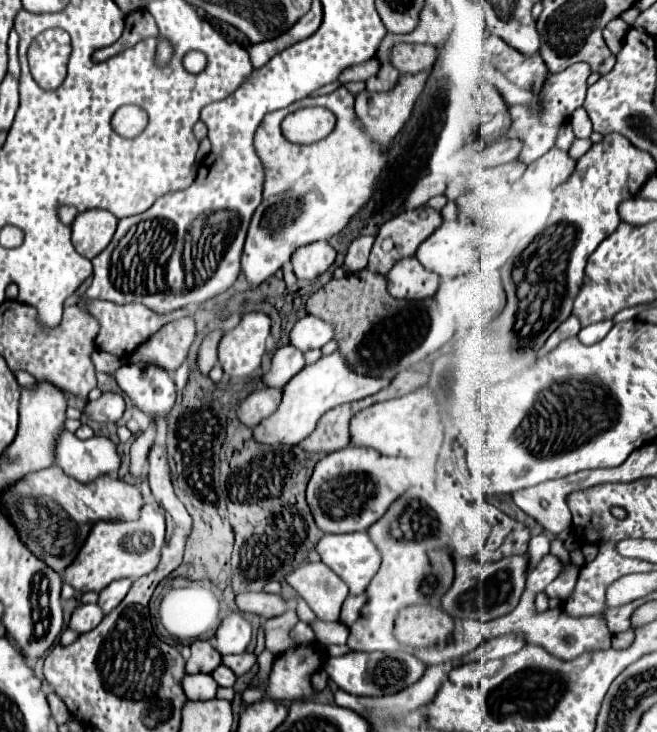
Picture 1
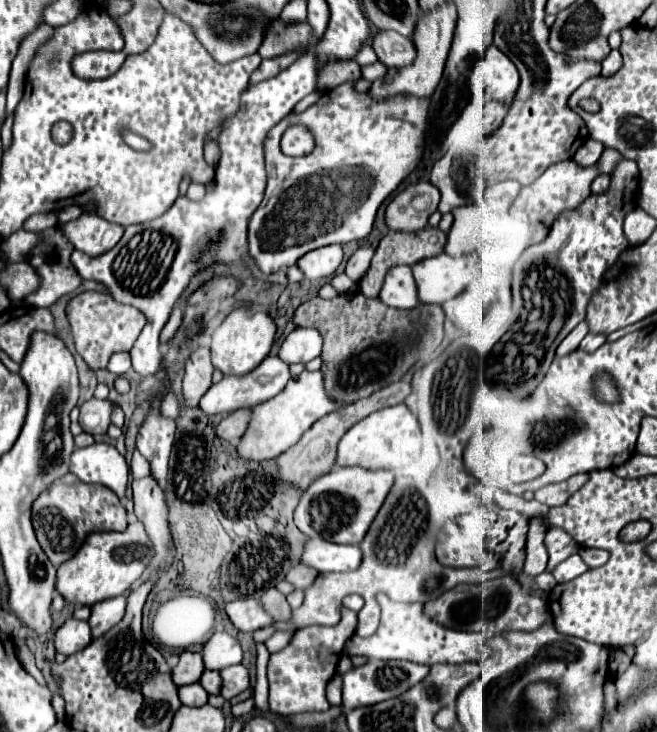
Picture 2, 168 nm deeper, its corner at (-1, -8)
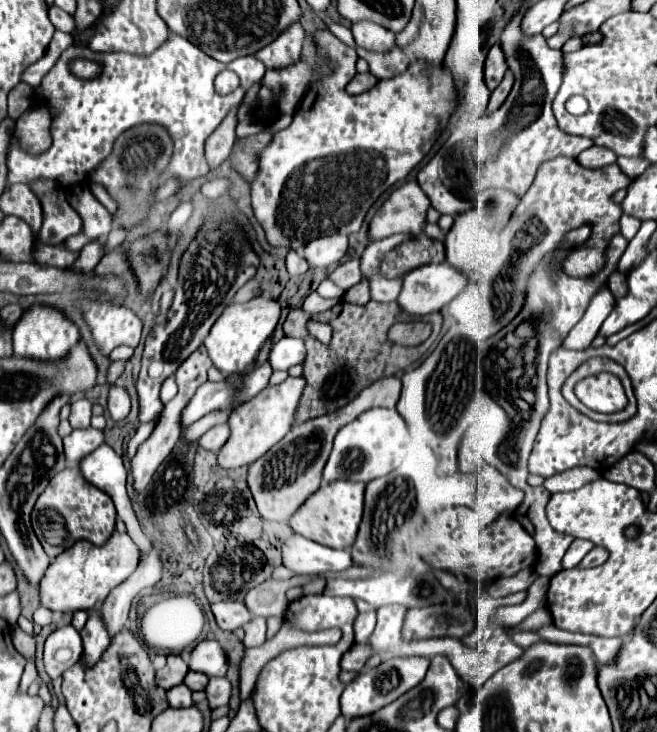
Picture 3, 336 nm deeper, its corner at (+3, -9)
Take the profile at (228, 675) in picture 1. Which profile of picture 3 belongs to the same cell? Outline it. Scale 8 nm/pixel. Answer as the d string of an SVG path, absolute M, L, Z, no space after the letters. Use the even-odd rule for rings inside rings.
M190 671L184 679L184 683L192 689L192 691L204 691L206 685L208 685L208 677L204 673L196 673L196 671Z

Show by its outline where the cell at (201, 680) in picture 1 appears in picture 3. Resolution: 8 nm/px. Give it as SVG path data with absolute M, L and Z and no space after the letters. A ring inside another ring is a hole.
M178 685L168 689L168 703L170 707L192 707L192 691L186 685Z

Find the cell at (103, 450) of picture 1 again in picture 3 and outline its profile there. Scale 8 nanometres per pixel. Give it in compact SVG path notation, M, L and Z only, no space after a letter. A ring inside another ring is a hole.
M100 445L96 451L86 455L80 463L80 473L84 479L104 493L108 493L116 505L117 518L128 527L128 533L136 541L140 553L149 551L151 543L146 539L141 526L132 511L128 493L126 493L126 469L122 457L114 453L110 445Z

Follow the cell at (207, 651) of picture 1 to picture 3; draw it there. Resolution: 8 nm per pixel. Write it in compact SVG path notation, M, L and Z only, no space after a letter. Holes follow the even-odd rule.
M168 655L166 667L156 671L156 683L164 689L172 689L172 687L184 683L184 675L188 671L190 671L190 667L180 655Z

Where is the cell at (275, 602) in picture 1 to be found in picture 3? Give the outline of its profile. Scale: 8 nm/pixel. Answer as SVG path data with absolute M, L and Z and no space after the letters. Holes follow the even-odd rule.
M220 601L212 605L212 613L216 617L216 623L224 631L236 631L244 627L244 623L252 621L252 613L248 607L240 601Z

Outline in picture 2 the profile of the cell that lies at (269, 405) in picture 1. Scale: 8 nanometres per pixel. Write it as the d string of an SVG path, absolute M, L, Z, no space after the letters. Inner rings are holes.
M236 410L224 416L216 426L216 436L226 442L238 442L248 426L248 418L250 418L250 410Z

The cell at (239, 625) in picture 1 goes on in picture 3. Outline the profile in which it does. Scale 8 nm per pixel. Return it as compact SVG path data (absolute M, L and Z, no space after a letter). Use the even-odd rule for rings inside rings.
M204 639L200 641L194 651L190 653L190 669L192 671L200 671L208 677L220 677L226 675L228 671L228 661L226 661L226 653L220 647L220 643L216 639Z

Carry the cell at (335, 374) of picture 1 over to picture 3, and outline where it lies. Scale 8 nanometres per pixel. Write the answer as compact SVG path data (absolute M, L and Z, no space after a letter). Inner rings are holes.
M288 377L284 383L270 385L248 403L236 407L228 419L232 431L230 439L224 443L224 447L218 453L220 467L234 469L242 465L252 465L256 459L266 455L280 439L284 439L284 435L296 423L296 407L300 403L304 385L306 385L304 377Z

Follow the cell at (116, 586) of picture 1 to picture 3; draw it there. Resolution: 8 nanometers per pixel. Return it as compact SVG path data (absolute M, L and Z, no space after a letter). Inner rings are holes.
M98 609L90 611L90 617L88 617L84 629L80 631L80 635L82 635L82 641L84 641L84 655L82 655L84 661L96 663L100 659L100 655L106 651L108 643L110 643L108 629L100 621Z

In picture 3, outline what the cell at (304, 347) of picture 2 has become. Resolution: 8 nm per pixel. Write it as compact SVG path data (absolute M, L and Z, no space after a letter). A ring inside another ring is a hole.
M282 337L278 343L274 343L274 347L270 349L270 365L274 369L290 369L292 365L298 365L304 361L306 355L306 347L302 339L296 337Z

